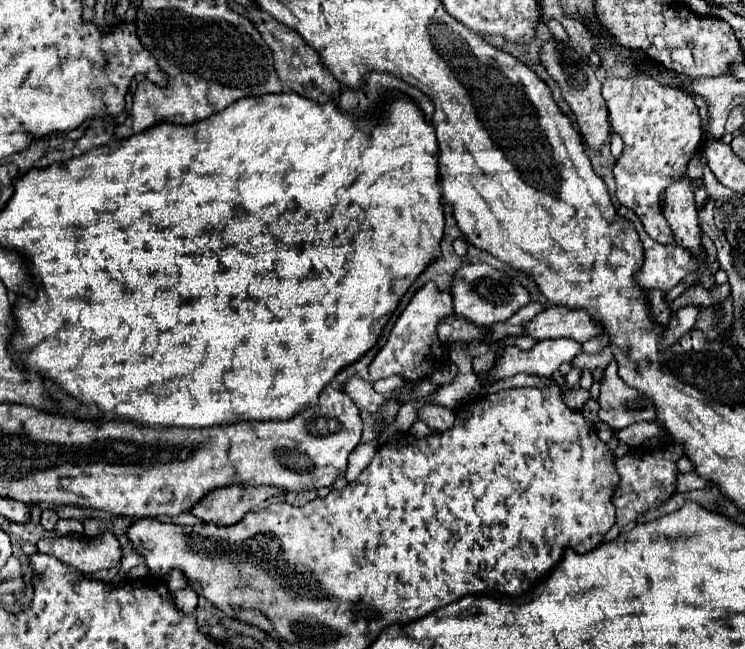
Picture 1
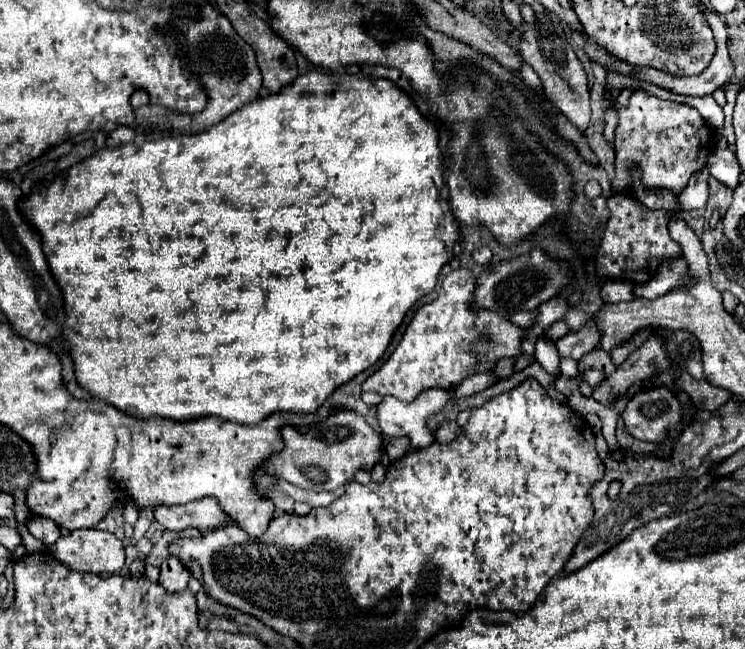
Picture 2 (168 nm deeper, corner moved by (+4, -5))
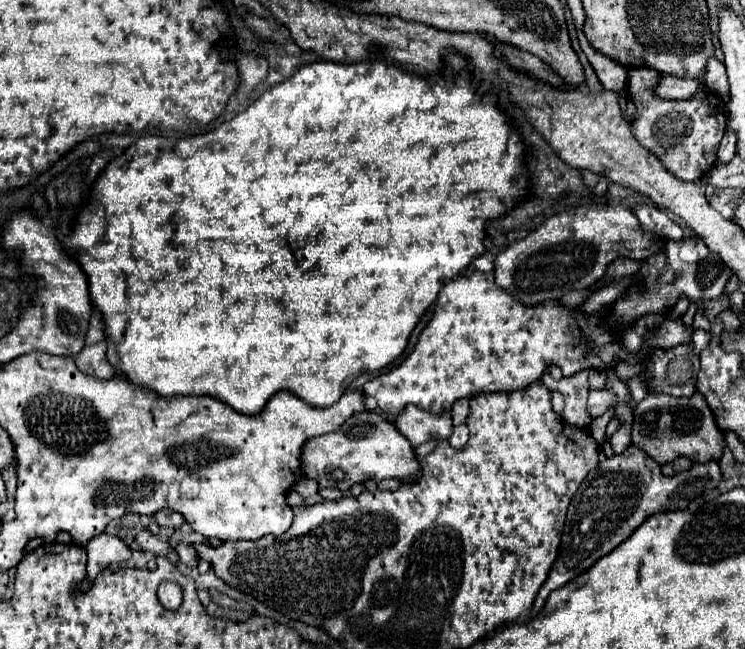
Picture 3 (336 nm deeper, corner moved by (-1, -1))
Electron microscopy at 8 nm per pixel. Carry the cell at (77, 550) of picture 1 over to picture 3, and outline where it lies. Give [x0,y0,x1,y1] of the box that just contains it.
[85,532,131,578]

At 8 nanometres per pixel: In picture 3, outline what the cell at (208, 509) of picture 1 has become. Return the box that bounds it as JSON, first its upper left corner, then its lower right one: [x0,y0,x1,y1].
[155,510,183,528]

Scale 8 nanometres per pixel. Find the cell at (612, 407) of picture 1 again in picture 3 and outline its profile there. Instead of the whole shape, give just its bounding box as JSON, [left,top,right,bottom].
[631,392,725,464]

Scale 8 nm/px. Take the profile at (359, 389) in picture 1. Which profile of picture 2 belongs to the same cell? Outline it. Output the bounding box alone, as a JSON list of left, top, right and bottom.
[378,390,450,448]

